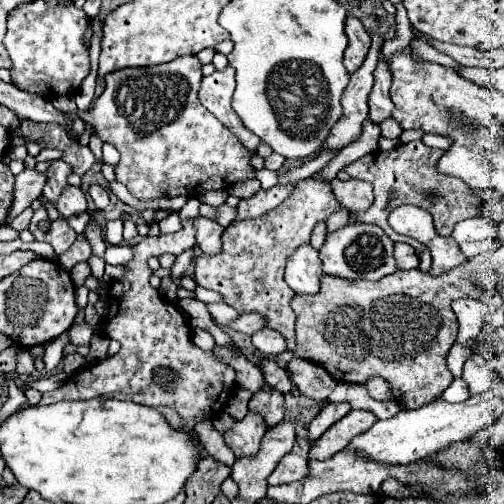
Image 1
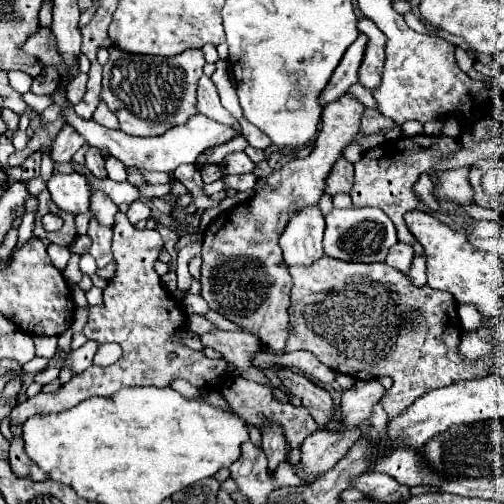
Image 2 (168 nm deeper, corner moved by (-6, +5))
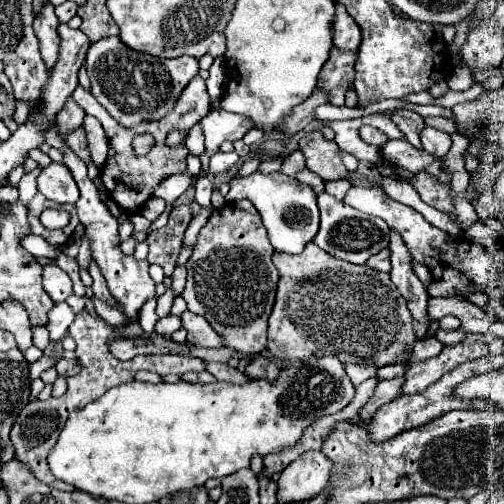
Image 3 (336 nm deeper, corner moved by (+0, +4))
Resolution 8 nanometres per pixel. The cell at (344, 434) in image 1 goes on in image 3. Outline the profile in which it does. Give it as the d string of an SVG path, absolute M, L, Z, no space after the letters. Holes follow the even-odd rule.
M305 451L277 479L277 503L299 503L321 493L329 483L333 461L323 451Z

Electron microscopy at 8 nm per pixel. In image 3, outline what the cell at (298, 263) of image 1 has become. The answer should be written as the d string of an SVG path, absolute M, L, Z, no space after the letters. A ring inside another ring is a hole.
M257 171L253 175L249 175L249 177L243 177L243 179L235 177L231 181L231 189L225 195L225 199L227 201L251 199L251 203L261 213L263 225L265 225L265 229L269 233L269 239L271 239L271 245L275 247L275 251L289 253L289 255L297 255L317 235L317 227L319 227L319 207L317 207L315 195L313 195L313 191L309 187L303 187L293 177L281 175L281 173L261 175Z

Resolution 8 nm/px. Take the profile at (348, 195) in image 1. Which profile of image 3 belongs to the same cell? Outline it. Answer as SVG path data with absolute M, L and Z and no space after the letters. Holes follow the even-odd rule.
M311 131L301 139L299 147L307 159L307 169L325 183L345 179L347 167L343 165L341 149L335 141L327 141L319 131Z

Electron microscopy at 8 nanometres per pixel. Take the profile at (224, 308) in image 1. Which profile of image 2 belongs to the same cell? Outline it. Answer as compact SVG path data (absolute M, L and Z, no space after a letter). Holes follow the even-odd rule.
M189 294L183 300L183 310L185 310L185 314L203 314L209 310L209 306L199 294Z

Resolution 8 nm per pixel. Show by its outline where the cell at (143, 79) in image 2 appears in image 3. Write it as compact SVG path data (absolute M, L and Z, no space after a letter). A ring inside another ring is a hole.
M109 37L93 43L87 51L87 73L91 79L93 97L107 113L123 127L135 127L145 121L159 121L169 115L177 103L177 95L197 75L195 57L159 59L147 53L137 53L121 43L119 37Z

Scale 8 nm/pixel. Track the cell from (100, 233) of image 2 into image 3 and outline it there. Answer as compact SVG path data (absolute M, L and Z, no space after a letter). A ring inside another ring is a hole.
M91 259L91 263L89 263L89 275L93 277L93 293L95 293L95 297L99 297L99 299L105 301L105 303L115 305L113 299L109 299L109 291L107 291L107 287L105 287L105 279L103 279L103 275L101 275L95 259Z

